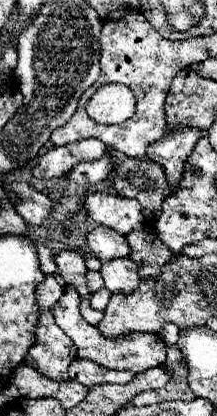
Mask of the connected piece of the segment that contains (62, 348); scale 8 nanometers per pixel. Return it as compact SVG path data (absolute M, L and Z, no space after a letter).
M52 310L40 316L36 330L36 344L28 350L26 358L38 362L38 370L50 380L68 380L68 366L76 360L76 346L56 326Z

